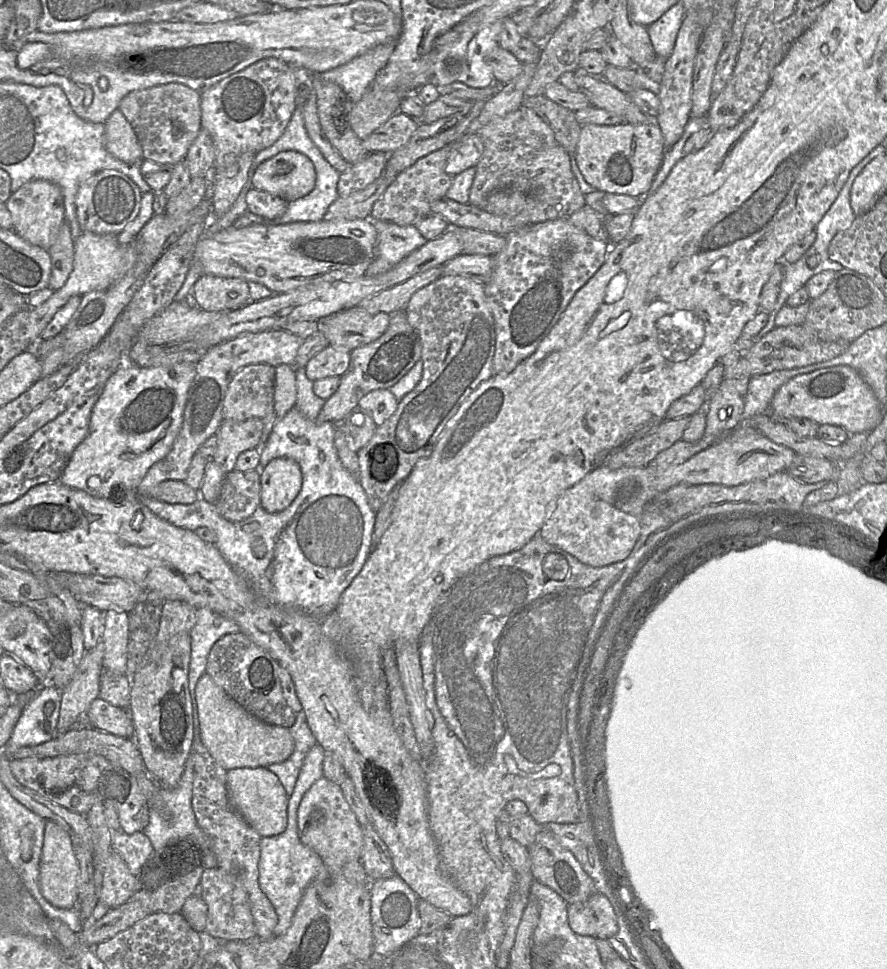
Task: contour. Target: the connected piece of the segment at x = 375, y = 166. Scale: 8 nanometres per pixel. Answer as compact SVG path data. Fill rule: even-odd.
M372 153L352 164L351 167L340 173L338 182L338 194L347 197L371 185L384 172L389 154Z

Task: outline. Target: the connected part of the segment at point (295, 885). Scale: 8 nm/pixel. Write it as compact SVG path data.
M318 744L308 752L293 793L289 796L286 829L277 836L263 837L261 840L259 886L272 904L277 915L277 924L273 938L282 936L288 930L304 891L311 882L328 869L322 859L301 842L297 825L297 813L300 802L309 788L323 777L322 766L326 753Z

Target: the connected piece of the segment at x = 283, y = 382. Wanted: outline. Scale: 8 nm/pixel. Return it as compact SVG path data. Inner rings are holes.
M287 364L275 368L274 411L277 417L285 416L296 406L296 369Z

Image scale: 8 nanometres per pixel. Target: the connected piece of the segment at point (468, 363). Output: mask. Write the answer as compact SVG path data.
M459 275L440 276L416 291L404 311L421 340L423 372L417 386L399 401L393 415L357 452L359 482L376 513L416 463L430 455L460 405L481 382L494 375L496 331L485 284Z

